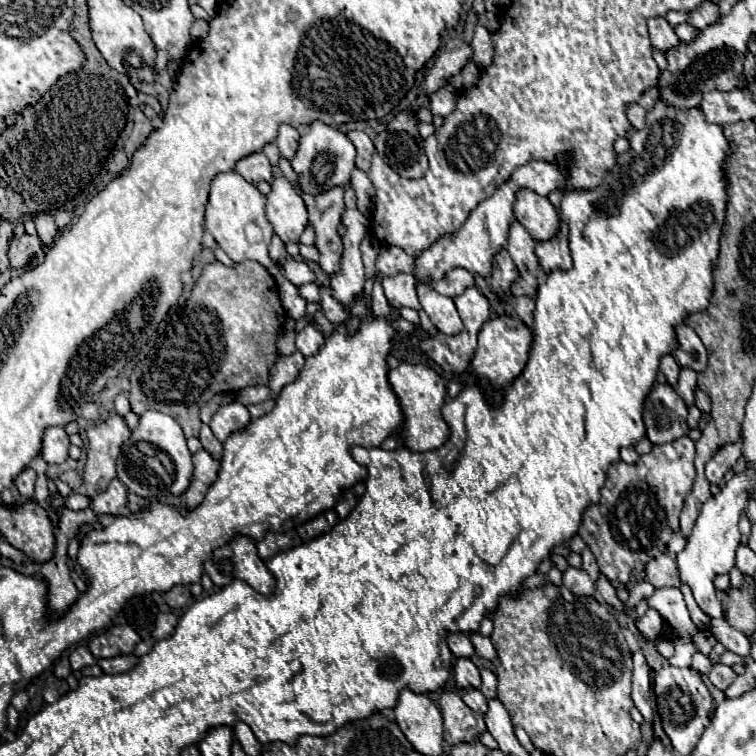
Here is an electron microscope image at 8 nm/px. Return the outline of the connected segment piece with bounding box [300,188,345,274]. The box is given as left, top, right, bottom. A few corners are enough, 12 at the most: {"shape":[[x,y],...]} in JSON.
{"shape":[[343,188],[317,196],[301,190],[315,228],[319,264],[341,270]]}

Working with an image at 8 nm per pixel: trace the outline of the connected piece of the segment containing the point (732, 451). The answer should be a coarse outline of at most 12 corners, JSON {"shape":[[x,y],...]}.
{"shape":[[743,436],[719,448],[705,464],[707,482],[719,484],[737,464]]}

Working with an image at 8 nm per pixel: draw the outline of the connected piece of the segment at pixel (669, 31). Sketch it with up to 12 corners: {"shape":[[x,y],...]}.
{"shape":[[665,16],[649,18],[651,44],[667,52],[679,38]]}

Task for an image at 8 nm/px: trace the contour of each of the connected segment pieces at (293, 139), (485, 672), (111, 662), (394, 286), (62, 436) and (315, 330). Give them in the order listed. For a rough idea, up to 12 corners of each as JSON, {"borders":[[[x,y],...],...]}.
{"borders":[[[279,126],[275,138],[281,156],[291,160],[299,146],[299,132]],[[481,668],[481,692],[495,698],[497,678],[489,668]],[[135,656],[99,660],[105,674],[119,674],[135,664]],[[411,274],[383,278],[387,302],[393,308],[419,310]],[[47,428],[41,458],[61,464],[67,460],[69,436],[63,428]],[[307,324],[297,332],[295,346],[313,356],[323,346],[321,328]]]}

